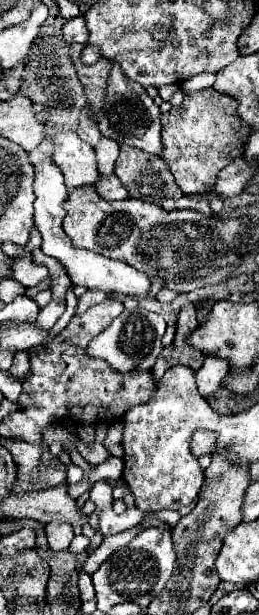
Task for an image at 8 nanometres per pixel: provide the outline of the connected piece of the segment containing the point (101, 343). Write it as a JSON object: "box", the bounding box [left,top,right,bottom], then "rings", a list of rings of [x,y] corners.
{"box":[85,307,167,375],"rings":[[[139,307],[133,311],[123,311],[115,321],[111,321],[107,329],[103,329],[95,339],[91,339],[85,355],[107,361],[113,367],[113,371],[121,375],[133,373],[133,371],[141,371],[141,373],[151,371],[157,357],[163,351],[161,337],[165,335],[165,329],[167,329],[167,323],[157,313],[141,313]]]}

